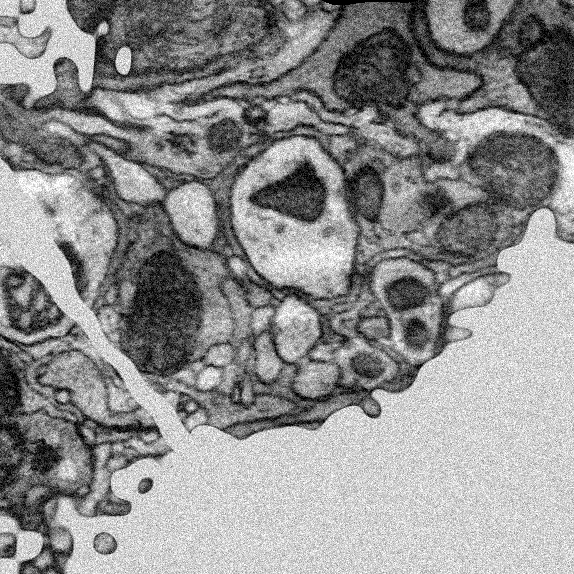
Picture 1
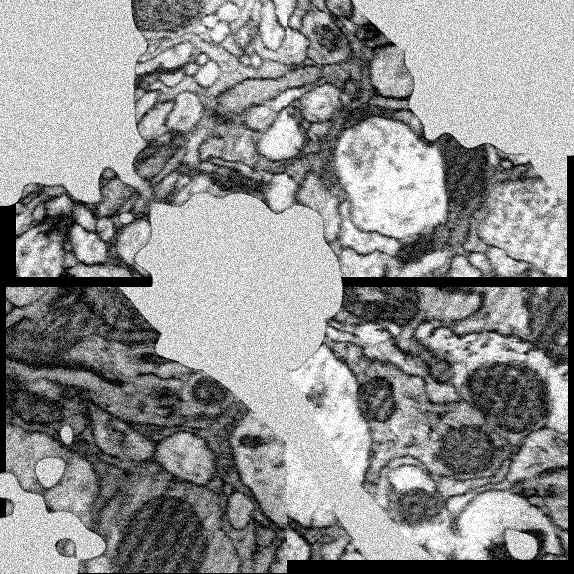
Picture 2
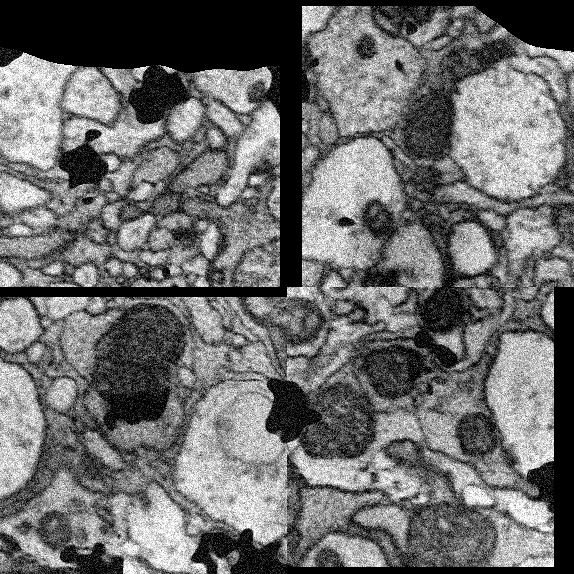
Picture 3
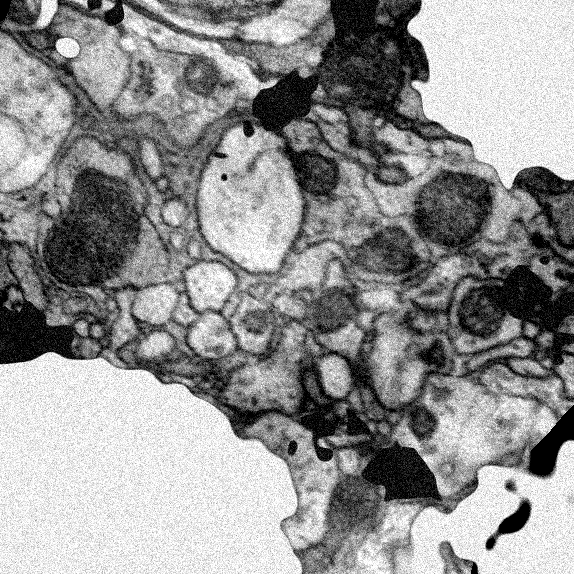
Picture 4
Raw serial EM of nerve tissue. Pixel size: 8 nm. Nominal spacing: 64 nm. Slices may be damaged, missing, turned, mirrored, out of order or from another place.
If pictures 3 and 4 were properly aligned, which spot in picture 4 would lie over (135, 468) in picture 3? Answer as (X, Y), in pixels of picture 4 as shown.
(115, 124)

